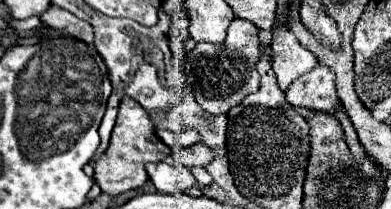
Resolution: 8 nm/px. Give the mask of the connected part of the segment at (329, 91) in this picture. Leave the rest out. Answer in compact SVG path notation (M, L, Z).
M316 66L296 78L286 90L286 100L296 108L310 108L326 114L334 114L340 108L334 76L324 66Z

